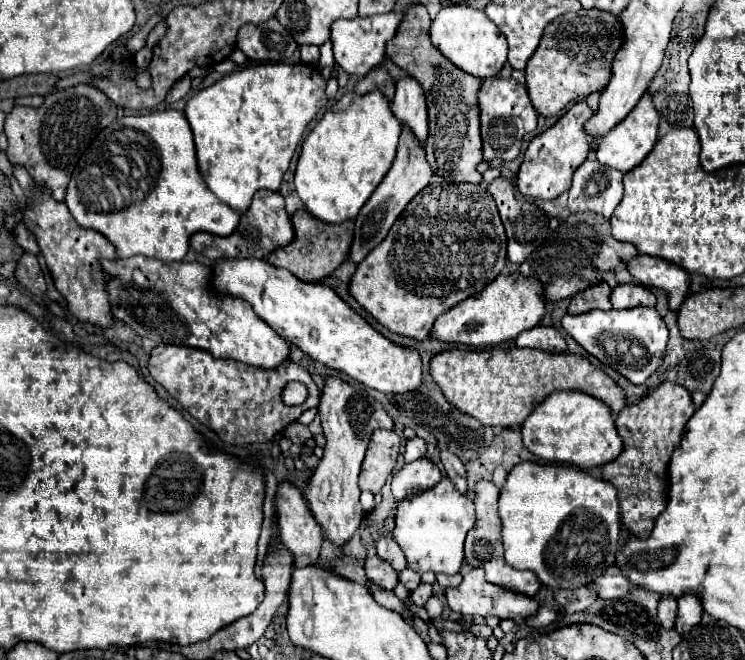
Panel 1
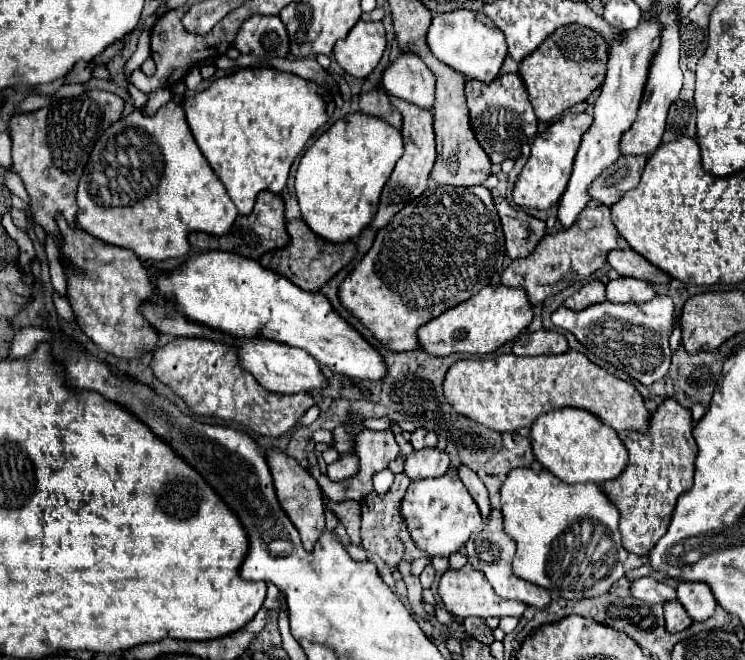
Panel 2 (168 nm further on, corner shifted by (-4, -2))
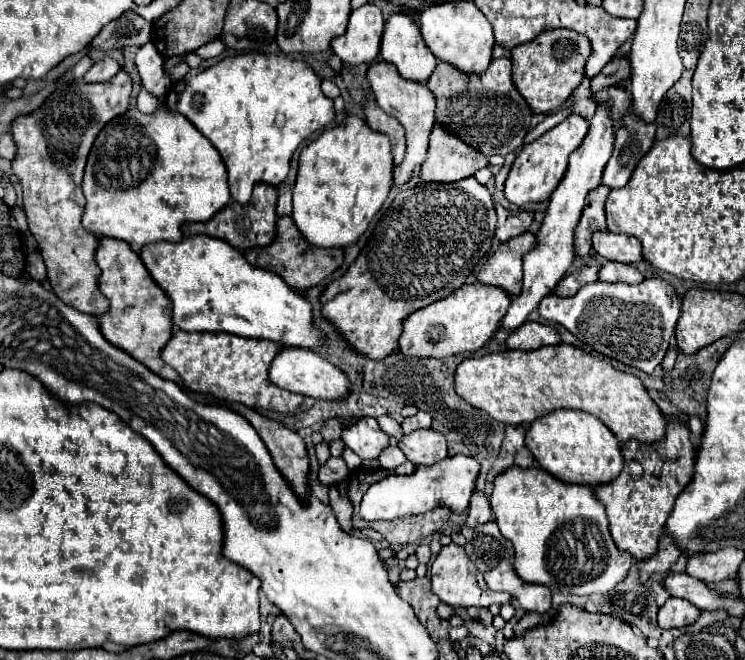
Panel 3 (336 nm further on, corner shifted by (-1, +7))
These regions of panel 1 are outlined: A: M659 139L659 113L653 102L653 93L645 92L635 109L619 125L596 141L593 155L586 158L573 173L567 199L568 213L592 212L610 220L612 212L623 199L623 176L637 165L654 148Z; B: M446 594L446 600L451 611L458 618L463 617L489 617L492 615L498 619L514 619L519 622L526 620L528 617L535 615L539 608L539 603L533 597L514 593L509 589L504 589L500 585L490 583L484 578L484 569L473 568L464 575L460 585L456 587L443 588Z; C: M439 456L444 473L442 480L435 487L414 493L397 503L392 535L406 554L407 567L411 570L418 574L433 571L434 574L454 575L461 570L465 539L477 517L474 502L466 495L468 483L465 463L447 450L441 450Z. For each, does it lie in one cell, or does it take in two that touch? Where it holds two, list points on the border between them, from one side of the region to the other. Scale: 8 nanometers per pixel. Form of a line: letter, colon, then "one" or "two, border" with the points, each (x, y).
A: two, border (593, 153), (599, 162), (616, 168), (624, 174)
B: one
C: two, border (444, 475), (454, 485), (465, 495)

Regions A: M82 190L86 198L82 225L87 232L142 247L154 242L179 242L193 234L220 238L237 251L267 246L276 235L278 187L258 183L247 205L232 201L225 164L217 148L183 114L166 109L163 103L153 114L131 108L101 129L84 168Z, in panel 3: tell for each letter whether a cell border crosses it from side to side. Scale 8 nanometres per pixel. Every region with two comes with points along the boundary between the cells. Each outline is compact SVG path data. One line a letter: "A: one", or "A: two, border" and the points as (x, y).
A: two, border (231, 201), (204, 221), (186, 222), (182, 227), (182, 232), (185, 235)

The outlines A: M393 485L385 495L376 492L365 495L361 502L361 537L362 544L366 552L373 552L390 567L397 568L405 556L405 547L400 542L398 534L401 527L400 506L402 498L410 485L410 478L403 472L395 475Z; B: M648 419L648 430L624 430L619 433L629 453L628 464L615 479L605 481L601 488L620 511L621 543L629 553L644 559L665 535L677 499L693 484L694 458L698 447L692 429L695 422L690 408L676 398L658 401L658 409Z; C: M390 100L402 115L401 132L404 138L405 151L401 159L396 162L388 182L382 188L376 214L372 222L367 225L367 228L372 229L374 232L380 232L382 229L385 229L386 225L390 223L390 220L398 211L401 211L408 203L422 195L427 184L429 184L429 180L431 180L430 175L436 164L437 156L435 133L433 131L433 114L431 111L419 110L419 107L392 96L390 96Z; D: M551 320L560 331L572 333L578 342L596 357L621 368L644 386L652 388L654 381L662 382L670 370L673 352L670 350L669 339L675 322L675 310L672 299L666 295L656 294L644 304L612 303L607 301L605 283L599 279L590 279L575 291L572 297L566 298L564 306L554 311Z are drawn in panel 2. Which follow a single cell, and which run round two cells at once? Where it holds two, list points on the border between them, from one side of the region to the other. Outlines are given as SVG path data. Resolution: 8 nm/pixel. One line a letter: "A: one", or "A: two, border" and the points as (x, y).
A: one
B: one
C: one
D: two, border (606, 300), (591, 304), (582, 310), (572, 310), (564, 306)

